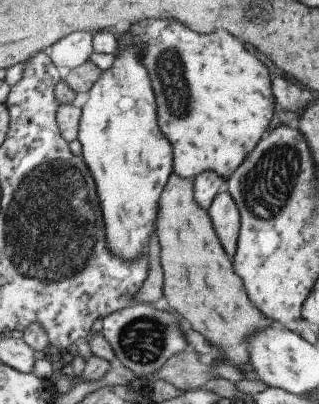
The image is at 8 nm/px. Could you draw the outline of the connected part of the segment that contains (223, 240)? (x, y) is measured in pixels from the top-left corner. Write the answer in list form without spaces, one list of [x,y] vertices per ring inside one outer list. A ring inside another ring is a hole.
[[[225,189],[214,196],[207,213],[222,249],[229,258],[232,257],[237,244],[239,213],[232,197]]]

